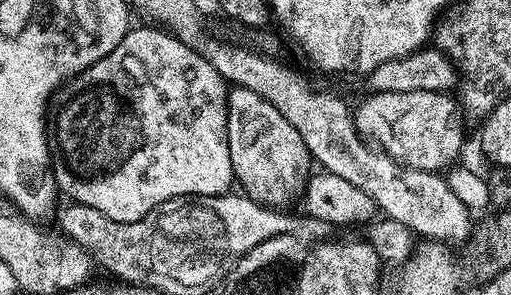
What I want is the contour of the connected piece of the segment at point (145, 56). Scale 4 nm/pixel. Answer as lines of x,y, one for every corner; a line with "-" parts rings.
140,25
140,30
135,28
128,29
127,35
101,60
97,60
98,66
111,66
107,70
107,86
111,86
111,94
115,94
115,126
83,126
83,134
71,134
83,150
91,150
91,174
83,178
87,182
87,194
91,198
82,198
78,205
93,208
96,214
103,214
107,217
108,222
133,222
141,221
155,206
161,205
170,198
181,197
183,195
226,195
233,184
233,175
231,173
231,157
229,156
229,137
227,132
227,96
229,86
222,75
215,70
213,64
207,62
197,51
191,50
182,40
168,34
166,31
158,28
152,28
150,25

